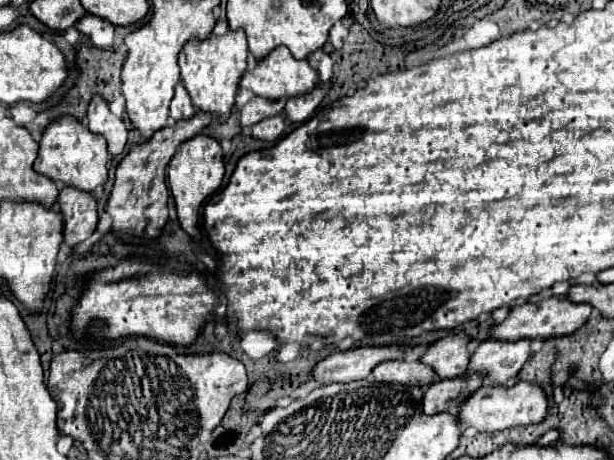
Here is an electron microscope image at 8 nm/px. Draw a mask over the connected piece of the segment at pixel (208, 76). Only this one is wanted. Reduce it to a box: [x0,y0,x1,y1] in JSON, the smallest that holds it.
[169,30,249,120]

